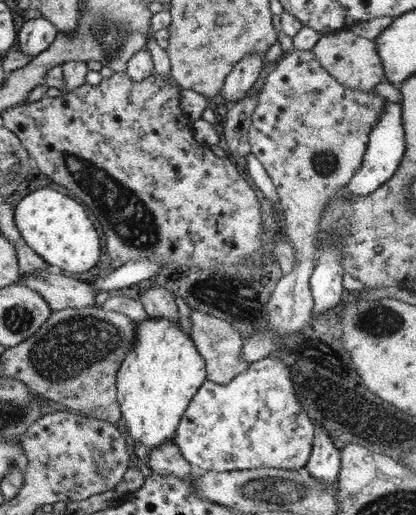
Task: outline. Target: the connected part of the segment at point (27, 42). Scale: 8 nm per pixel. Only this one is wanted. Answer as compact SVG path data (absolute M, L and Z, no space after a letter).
M46 17L19 22L18 26L16 48L32 58L45 52L58 36L56 26Z

